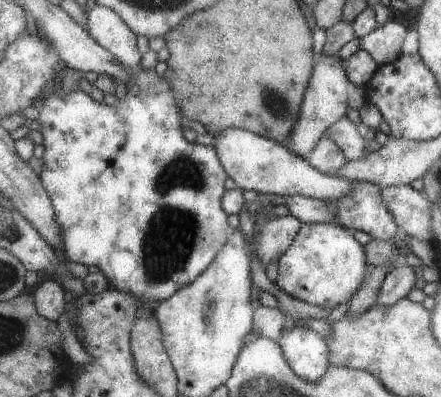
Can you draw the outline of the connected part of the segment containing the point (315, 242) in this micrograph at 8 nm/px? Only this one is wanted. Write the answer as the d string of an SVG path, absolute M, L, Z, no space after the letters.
M302 223L278 260L278 285L291 297L333 310L352 298L364 280L367 264L363 246L348 230L332 223Z

